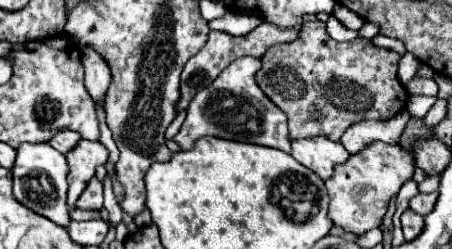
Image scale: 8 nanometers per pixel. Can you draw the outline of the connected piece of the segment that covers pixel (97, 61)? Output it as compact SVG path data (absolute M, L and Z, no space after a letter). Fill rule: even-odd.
M88 47L82 51L82 65L86 69L86 79L84 79L86 91L90 93L92 101L100 105L110 85L110 69L106 61L94 49L88 49Z

